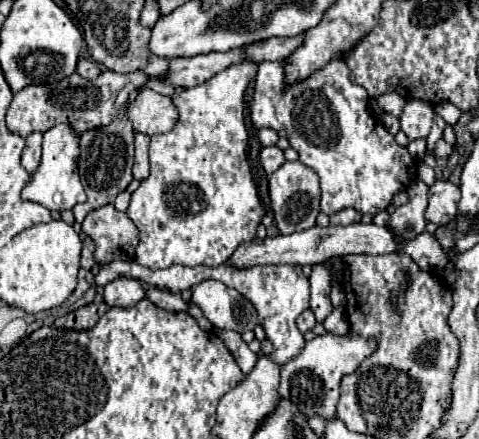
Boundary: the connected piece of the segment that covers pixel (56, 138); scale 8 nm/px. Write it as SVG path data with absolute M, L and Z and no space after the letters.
M57 124L43 134L43 158L37 172L31 176L31 182L23 188L23 198L37 202L49 210L71 210L75 204L85 202L85 188L77 174L79 158L79 136L71 130L69 124Z

